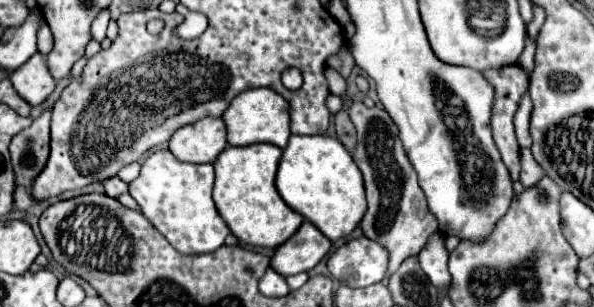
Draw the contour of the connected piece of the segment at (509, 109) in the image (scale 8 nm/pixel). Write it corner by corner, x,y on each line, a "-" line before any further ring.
509,64
505,68
499,70
489,70
483,72
483,76
489,80
489,84
493,84
495,90
495,98
493,98
493,116
491,116
491,130
493,130
493,140
495,146
501,154
503,164
509,168
511,180
517,182
519,180
519,172
521,172
521,162
519,162
519,144
513,132
513,116
519,108
521,98
525,96
525,92
529,92
529,72
525,72
519,64

